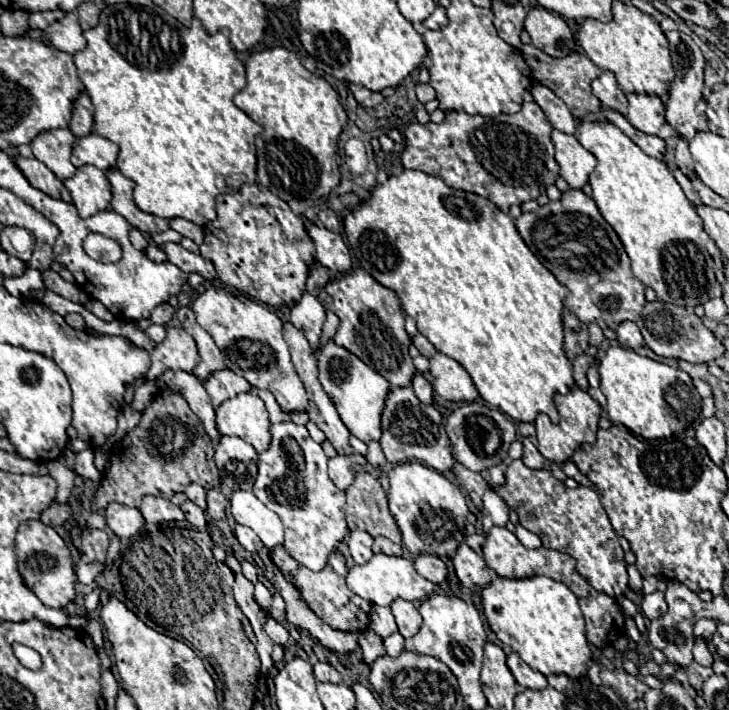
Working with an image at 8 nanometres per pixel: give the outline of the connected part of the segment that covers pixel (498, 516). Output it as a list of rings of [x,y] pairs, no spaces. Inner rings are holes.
[[[486,490],[484,494],[484,508],[482,508],[482,524],[484,532],[488,534],[488,528],[492,526],[506,526],[508,522],[508,504],[496,490]]]

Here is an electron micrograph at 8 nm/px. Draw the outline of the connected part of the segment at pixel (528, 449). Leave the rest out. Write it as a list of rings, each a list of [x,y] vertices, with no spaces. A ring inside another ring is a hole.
[[[522,438],[524,444],[524,454],[522,454],[522,462],[528,468],[544,468],[544,456],[538,452],[536,444],[532,442],[532,438]]]

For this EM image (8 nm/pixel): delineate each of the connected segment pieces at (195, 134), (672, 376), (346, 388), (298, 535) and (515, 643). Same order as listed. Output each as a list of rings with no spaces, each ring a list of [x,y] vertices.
[[[114,4],[114,6],[106,6],[102,10],[100,16],[100,24],[88,32],[84,32],[84,38],[88,42],[88,46],[80,52],[74,54],[74,62],[78,68],[78,76],[94,104],[94,124],[96,124],[96,132],[112,142],[116,142],[120,146],[118,152],[118,170],[136,182],[134,188],[134,202],[138,204],[138,208],[146,214],[154,214],[160,218],[184,218],[190,220],[198,226],[206,226],[208,222],[212,222],[214,216],[214,198],[218,194],[232,194],[238,192],[242,188],[244,182],[256,182],[256,144],[254,138],[256,134],[262,132],[262,126],[256,124],[250,116],[246,116],[234,102],[234,94],[240,92],[246,86],[246,70],[244,64],[238,60],[234,48],[230,46],[230,32],[224,28],[220,32],[216,32],[214,36],[208,36],[200,24],[198,18],[192,20],[192,26],[186,28],[182,26],[176,18],[168,16],[160,6],[142,6],[142,4]]]
[[[610,346],[600,360],[598,372],[600,390],[608,400],[606,410],[610,420],[624,424],[636,436],[650,440],[680,434],[700,416],[702,398],[696,392],[692,378],[680,368],[638,356],[630,348]]]
[[[332,340],[320,348],[318,352],[318,372],[320,372],[320,384],[334,402],[340,418],[344,420],[346,428],[352,432],[352,436],[360,438],[362,442],[380,440],[382,436],[382,412],[386,404],[386,396],[392,390],[390,382],[382,378],[376,370],[366,366],[360,358],[356,358],[352,352],[348,352],[342,346],[336,346]]]
[[[280,422],[270,426],[272,444],[260,454],[258,478],[254,482],[254,494],[272,512],[276,512],[286,528],[284,546],[292,558],[306,568],[320,572],[328,564],[328,554],[348,534],[344,506],[346,496],[328,478],[328,458],[318,442],[314,442],[306,426],[294,422]]]
[[[532,576],[522,580],[494,578],[482,590],[482,608],[490,628],[532,668],[550,674],[566,674],[572,680],[586,676],[594,664],[592,650],[586,640],[584,616],[576,596],[568,586],[548,576]]]

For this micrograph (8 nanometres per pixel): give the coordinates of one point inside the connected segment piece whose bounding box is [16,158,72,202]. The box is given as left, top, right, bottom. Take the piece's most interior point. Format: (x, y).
(38, 175)

